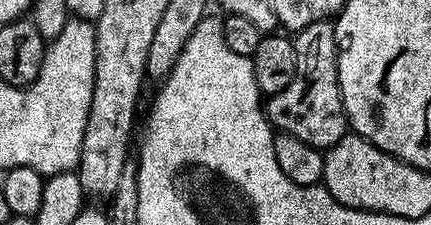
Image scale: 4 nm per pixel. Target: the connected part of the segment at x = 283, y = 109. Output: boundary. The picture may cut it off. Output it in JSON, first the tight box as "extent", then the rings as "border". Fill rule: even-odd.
{"extent":[267,20,347,150],"border":[[[320,20],[301,29],[300,32],[296,33],[293,45],[297,51],[297,73],[291,86],[287,86],[287,90],[268,97],[267,115],[269,122],[278,133],[286,132],[299,138],[299,142],[307,142],[313,148],[327,150],[347,134],[345,107],[341,97],[339,74],[337,73],[337,39],[333,33],[333,24],[329,20]]]}

